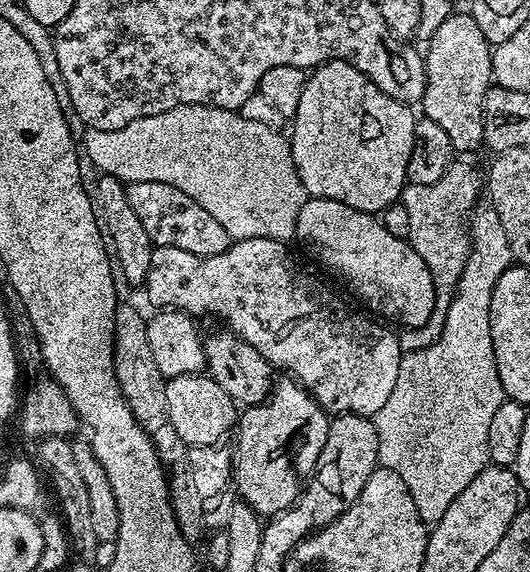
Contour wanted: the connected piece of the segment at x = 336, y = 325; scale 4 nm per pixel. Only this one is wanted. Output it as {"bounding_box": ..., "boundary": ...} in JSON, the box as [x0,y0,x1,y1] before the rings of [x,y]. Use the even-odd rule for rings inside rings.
{"bounding_box":[145,238,401,418],"boundary":[[[240,238],[232,241],[225,252],[204,258],[185,252],[185,248],[154,247],[145,283],[147,298],[155,308],[181,310],[195,320],[206,314],[220,318],[230,333],[261,352],[271,367],[294,378],[328,415],[359,414],[371,418],[381,412],[393,392],[393,384],[397,384],[401,351],[396,331],[366,313],[354,314],[325,283],[306,274],[287,249],[288,243],[272,238]]]}

